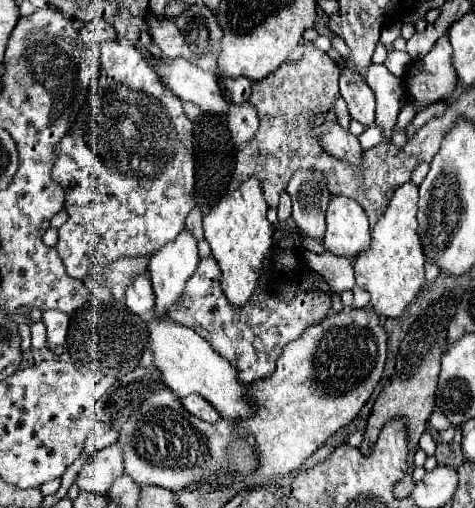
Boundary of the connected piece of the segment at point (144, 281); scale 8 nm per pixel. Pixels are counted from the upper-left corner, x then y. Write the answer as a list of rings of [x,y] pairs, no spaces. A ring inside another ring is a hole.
[[[144,272],[142,276],[136,276],[134,284],[126,288],[126,306],[144,321],[148,321],[154,310],[154,290],[148,272]]]

